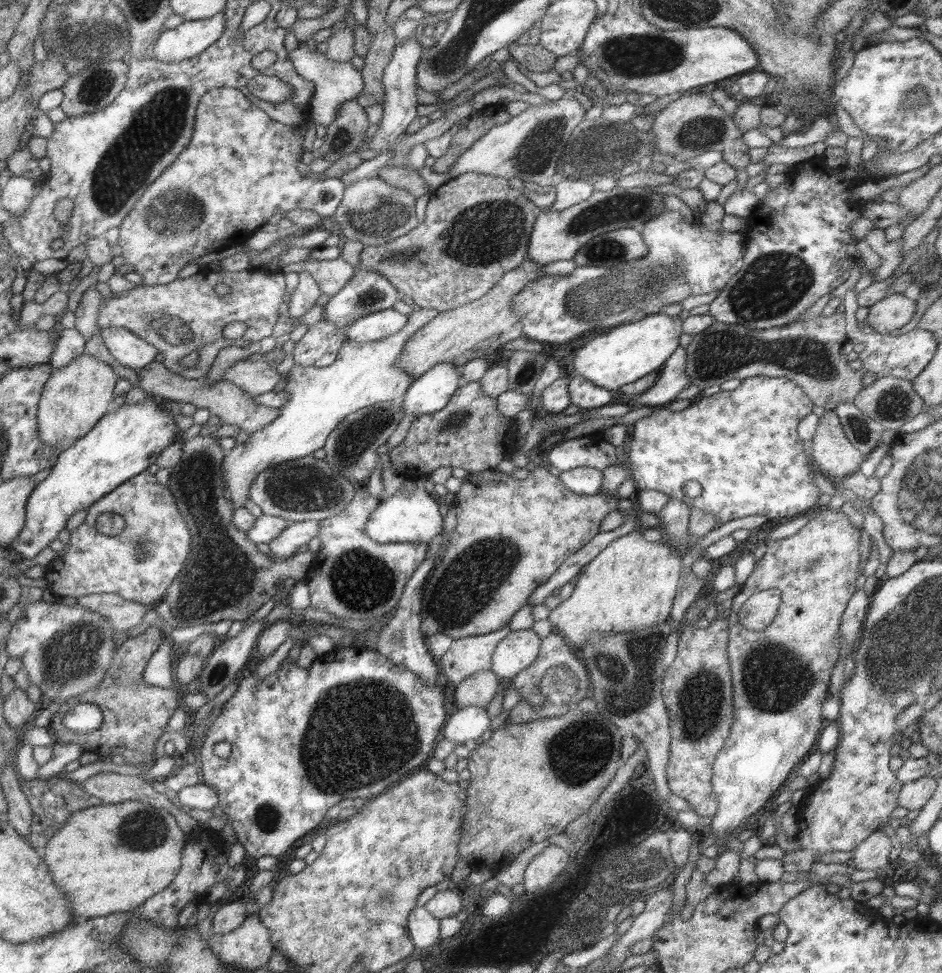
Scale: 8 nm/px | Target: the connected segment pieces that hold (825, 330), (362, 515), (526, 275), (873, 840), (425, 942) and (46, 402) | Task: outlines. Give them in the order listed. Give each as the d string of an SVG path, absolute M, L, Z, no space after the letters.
M841 309L828 317L821 314L806 322L797 320L763 330L714 320L702 332L691 336L691 342L685 349L685 376L689 378L689 385L694 384L700 390L731 378L742 381L755 375L785 377L793 380L812 404L831 410L839 403L853 402L863 388L863 372L851 369L841 352L845 336Z
M358 487L351 502L333 516L319 521L321 549L316 552L306 581L310 606L350 622L386 616L395 608L407 579L423 562L427 543L396 542L377 544L364 532L371 512L377 507L375 497Z
M525 258L513 270L508 270L501 279L480 298L465 305L453 307L436 315L423 324L417 332L413 332L405 342L401 354L395 358L395 367L403 369L415 379L437 363L453 363L458 368L465 362L491 354L509 340L523 337L521 317L511 311L511 301L531 282L537 281L541 265Z
M881 830L873 831L850 852L855 869L879 872L888 866L889 850L893 842Z
M422 907L411 910L406 918L407 935L413 941L415 948L427 948L431 944L437 944L439 939L439 919L431 917Z
M85 353L75 356L61 368L52 369L37 405L36 433L39 440L49 448L64 449L87 434L107 413L117 379L111 366Z

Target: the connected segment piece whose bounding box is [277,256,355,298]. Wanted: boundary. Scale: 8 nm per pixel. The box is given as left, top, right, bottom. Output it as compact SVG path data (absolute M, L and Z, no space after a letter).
M337 257L332 260L307 259L278 267L278 272L288 273L307 272L317 284L320 293L333 297L351 279L355 272L349 263Z

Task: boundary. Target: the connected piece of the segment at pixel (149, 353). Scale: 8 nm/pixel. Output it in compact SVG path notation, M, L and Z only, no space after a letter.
M121 326L101 329L101 340L110 355L121 366L133 370L145 367L157 354L154 346Z

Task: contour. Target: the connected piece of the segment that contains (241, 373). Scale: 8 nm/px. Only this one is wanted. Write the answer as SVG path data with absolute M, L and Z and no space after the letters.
M249 357L237 360L231 364L221 376L221 381L231 382L250 394L252 397L259 396L272 390L278 380L289 380L289 376L280 375L275 368L270 369L269 360L250 360Z

